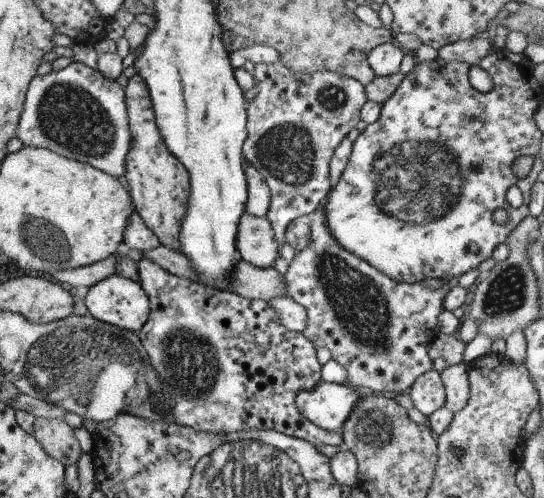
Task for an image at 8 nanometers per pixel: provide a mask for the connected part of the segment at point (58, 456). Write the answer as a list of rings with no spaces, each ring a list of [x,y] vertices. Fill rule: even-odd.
[[[59,418],[33,419],[31,434],[47,455],[64,466],[75,464],[82,452],[74,431]]]

